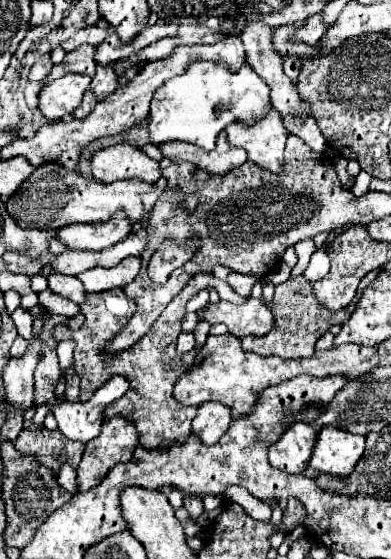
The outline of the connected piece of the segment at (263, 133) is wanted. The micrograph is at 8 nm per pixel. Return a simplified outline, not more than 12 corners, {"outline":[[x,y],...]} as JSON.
{"outline":[[277,111],[253,127],[229,125],[227,141],[277,173],[287,129]]}

